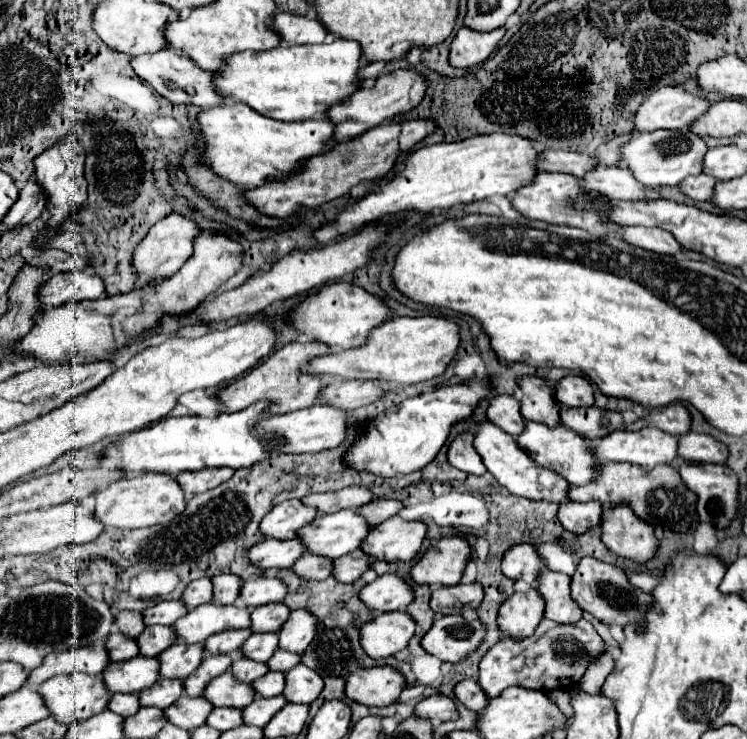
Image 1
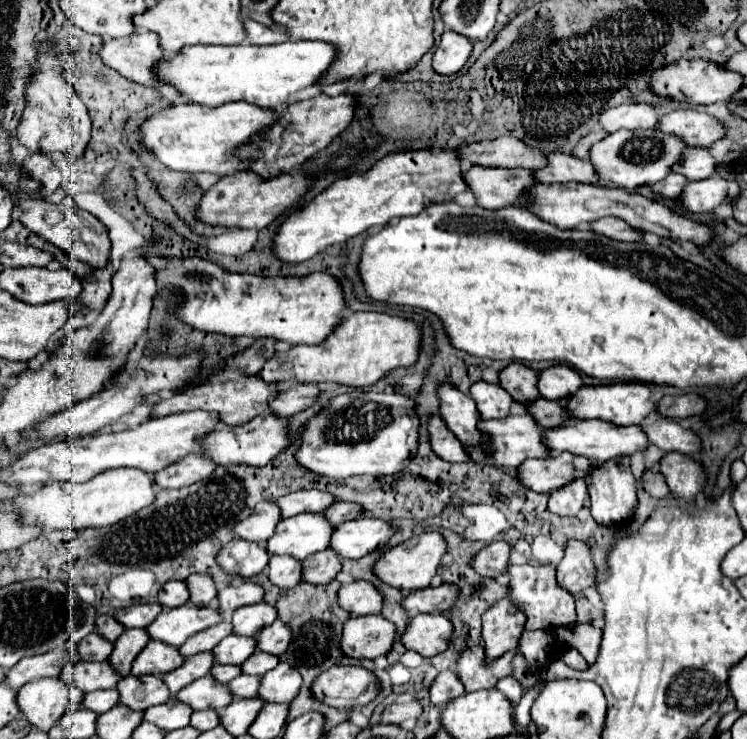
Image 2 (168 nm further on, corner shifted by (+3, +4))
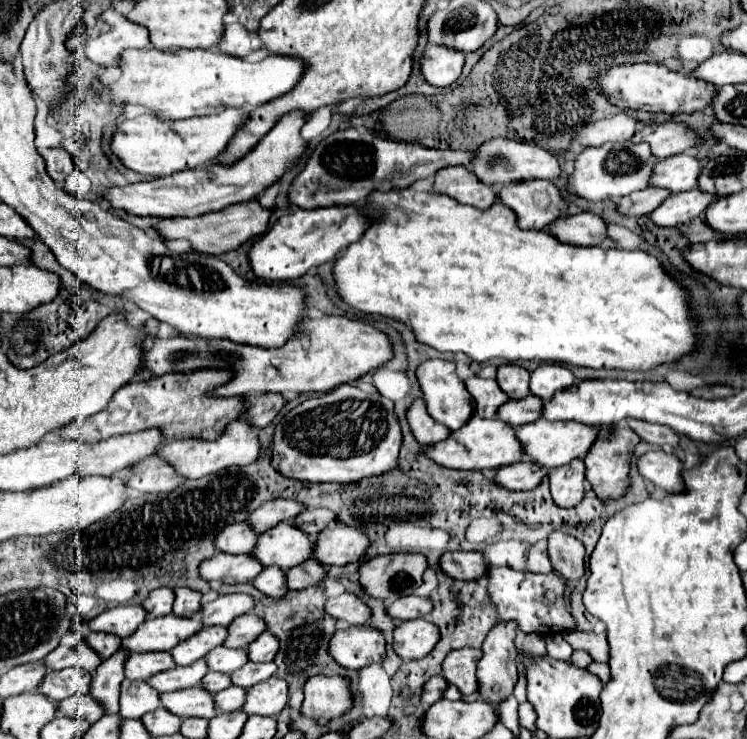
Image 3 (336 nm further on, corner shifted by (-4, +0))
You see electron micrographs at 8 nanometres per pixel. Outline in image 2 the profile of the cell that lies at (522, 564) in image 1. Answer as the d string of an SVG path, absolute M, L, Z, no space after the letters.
M506 541L490 543L476 555L474 569L484 577L498 577L500 573L506 573L510 567L510 551L512 547Z

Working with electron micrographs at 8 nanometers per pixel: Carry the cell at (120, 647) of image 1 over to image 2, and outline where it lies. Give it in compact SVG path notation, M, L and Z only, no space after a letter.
M90 633L88 637L82 639L82 643L72 645L70 649L74 649L74 653L78 653L78 657L82 657L82 661L106 661L110 657L110 653L114 643L104 639L100 633Z

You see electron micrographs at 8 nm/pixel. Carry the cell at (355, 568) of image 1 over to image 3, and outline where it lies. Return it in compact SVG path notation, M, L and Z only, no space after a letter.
M309 559L285 571L285 585L287 589L305 589L317 585L323 577L325 577L325 567L321 567L317 559Z

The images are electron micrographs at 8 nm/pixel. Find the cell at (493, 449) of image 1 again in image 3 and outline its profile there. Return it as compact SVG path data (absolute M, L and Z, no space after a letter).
M443 359L425 361L417 367L415 377L421 385L425 407L435 421L439 421L441 425L445 425L451 431L461 429L461 425L465 425L465 421L469 421L469 417L473 415L473 399L469 397L465 383L455 375L455 363L453 361L443 361Z

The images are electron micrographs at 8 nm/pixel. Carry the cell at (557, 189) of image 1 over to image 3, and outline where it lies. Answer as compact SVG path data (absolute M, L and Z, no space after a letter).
M463 165L439 169L435 173L433 191L441 193L441 195L449 195L449 197L457 199L459 203L475 205L479 209L487 209L489 205L499 203L495 191L491 187L487 187L485 183L477 181L477 177L473 177L473 171L469 171Z

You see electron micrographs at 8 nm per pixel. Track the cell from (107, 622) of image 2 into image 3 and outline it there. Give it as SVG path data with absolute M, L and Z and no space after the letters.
M89 633L85 641L95 653L101 655L101 659L109 659L113 653L119 651L121 645L121 639L113 637L111 633Z

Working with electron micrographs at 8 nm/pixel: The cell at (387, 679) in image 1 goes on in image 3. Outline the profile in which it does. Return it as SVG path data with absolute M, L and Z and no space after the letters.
M317 675L311 677L305 687L303 687L303 703L301 703L301 715L309 717L309 719L335 719L341 717L343 713L347 713L351 709L351 693L349 693L349 679L333 675L333 677L325 677L325 675Z

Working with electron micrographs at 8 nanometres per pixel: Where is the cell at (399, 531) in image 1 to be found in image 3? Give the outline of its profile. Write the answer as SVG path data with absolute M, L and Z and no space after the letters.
M341 523L325 527L313 543L315 559L321 561L321 565L347 565L359 561L367 555L367 549L367 535L357 527Z

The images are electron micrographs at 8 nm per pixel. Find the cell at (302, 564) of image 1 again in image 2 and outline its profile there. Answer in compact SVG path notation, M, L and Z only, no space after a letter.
M290 555L272 557L268 565L268 577L274 585L292 589L302 581L302 563Z

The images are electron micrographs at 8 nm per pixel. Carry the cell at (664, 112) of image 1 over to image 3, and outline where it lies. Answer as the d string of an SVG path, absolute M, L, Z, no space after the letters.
M617 113L611 115L607 119L589 123L585 127L581 127L575 133L575 141L581 143L583 147L601 147L605 143L615 143L615 141L629 141L629 137L633 137L633 133L639 129L639 121L625 115L625 113Z

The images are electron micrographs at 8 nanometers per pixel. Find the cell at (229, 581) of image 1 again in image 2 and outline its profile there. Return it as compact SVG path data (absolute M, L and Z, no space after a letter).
M208 573L190 575L186 583L190 585L190 601L196 605L210 605L218 597L214 579Z

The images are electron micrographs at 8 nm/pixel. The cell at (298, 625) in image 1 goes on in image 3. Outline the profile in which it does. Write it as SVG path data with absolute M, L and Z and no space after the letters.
M269 631L261 633L249 647L247 647L247 657L253 663L265 663L273 661L277 653L277 637L273 637Z

